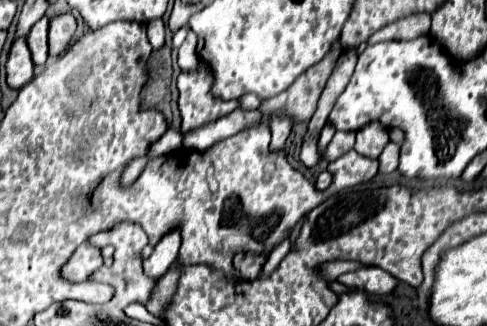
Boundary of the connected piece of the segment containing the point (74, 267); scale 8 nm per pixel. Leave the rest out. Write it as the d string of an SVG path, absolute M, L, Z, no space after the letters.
M80 244L72 258L62 266L60 276L68 282L84 282L96 268L102 266L100 250L90 244Z

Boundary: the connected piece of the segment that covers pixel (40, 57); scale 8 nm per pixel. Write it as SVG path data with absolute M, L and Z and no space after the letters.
M46 16L40 18L32 26L26 42L28 42L28 48L32 52L34 64L36 66L42 66L46 62L46 58L48 58L48 18Z

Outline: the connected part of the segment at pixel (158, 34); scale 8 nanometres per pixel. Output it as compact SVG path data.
M155 19L147 24L147 36L154 51L163 47L163 25L162 19Z

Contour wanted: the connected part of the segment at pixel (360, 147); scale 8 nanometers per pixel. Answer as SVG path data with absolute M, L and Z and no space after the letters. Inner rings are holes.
M370 122L356 132L354 149L362 156L376 160L388 142L388 130L378 122Z

